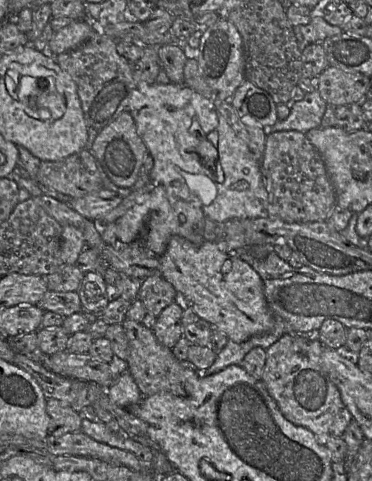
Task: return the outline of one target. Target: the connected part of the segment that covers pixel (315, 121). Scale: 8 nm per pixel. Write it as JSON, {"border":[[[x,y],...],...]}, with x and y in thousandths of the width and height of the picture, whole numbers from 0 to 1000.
{"border":[[[858,191],[828,193],[806,210],[782,214],[777,241],[745,252],[734,262],[707,264],[715,281],[750,272],[796,272],[823,279],[839,268],[860,264],[879,214],[863,204]]]}

